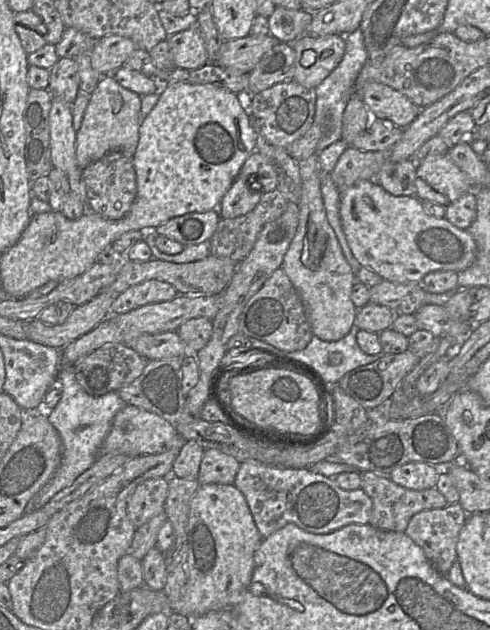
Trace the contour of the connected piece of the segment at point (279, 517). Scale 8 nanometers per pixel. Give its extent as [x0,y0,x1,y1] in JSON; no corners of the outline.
[234,462,372,538]

